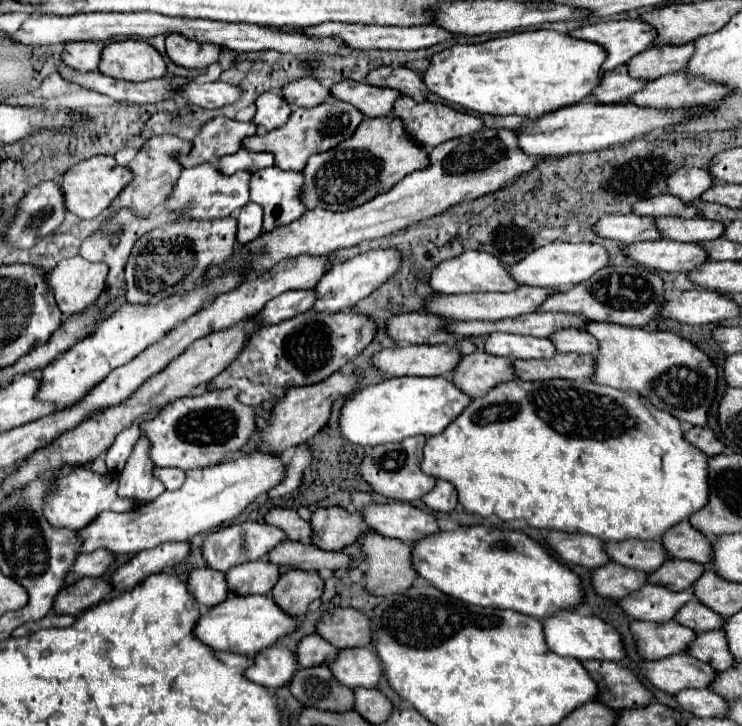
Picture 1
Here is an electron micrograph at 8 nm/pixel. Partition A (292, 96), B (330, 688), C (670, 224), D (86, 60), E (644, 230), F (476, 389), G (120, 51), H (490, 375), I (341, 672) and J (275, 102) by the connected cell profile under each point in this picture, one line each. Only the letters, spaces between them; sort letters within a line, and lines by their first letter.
A
B
C
D
E
F H
G
I
J

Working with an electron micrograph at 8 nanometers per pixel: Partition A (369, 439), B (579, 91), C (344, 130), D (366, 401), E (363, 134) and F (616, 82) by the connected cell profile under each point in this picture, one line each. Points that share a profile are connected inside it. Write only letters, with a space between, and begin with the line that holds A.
A D
B
C
E
F

